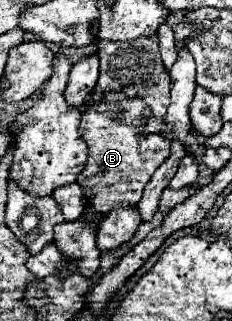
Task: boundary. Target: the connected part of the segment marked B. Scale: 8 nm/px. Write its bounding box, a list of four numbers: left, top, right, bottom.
[78,91,170,215]

